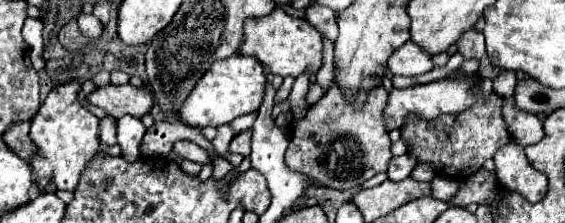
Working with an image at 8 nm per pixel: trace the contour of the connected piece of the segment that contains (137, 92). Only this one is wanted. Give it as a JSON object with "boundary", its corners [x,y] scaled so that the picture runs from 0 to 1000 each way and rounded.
{"boundary":[[[191,377],[191,386],[170,395],[152,430],[152,448],[166,475],[177,475],[202,529],[212,529],[219,511],[237,511],[241,529],[251,529],[269,484],[265,404],[258,386],[244,395],[234,377],[219,377],[219,386]]]}

